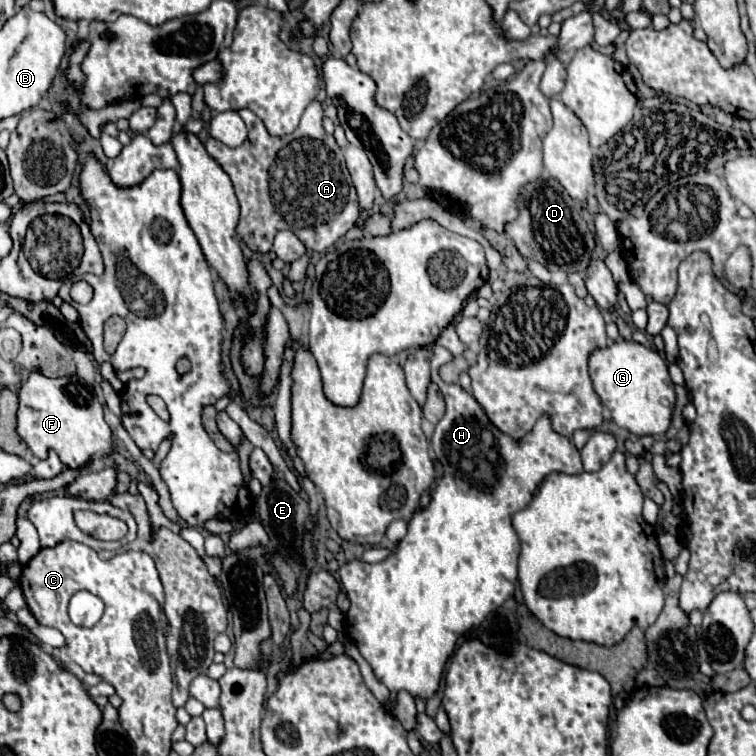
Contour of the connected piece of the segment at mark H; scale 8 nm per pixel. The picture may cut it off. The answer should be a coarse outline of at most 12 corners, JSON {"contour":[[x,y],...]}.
{"contour":[[435,374],[443,464],[397,552],[345,564],[345,632],[429,700],[515,592],[515,512],[581,474],[547,416],[513,442]]}

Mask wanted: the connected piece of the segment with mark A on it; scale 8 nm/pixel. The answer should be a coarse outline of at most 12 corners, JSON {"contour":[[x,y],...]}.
{"contour":[[313,100],[273,138],[205,144],[233,182],[239,238],[267,254],[289,230],[325,252],[359,206]]}

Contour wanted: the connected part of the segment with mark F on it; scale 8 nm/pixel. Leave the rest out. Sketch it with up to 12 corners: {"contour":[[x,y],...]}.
{"contour":[[31,374],[19,436],[71,468],[113,452],[83,380]]}

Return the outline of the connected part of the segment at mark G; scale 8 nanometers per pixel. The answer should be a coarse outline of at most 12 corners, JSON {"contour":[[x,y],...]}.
{"contour":[[619,340],[591,354],[619,428],[667,432],[675,384],[657,350]]}

